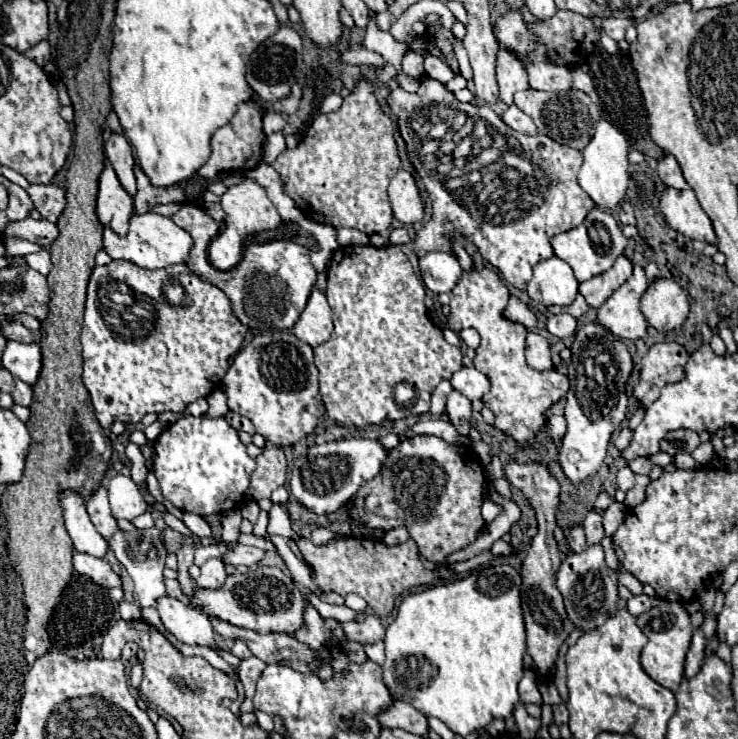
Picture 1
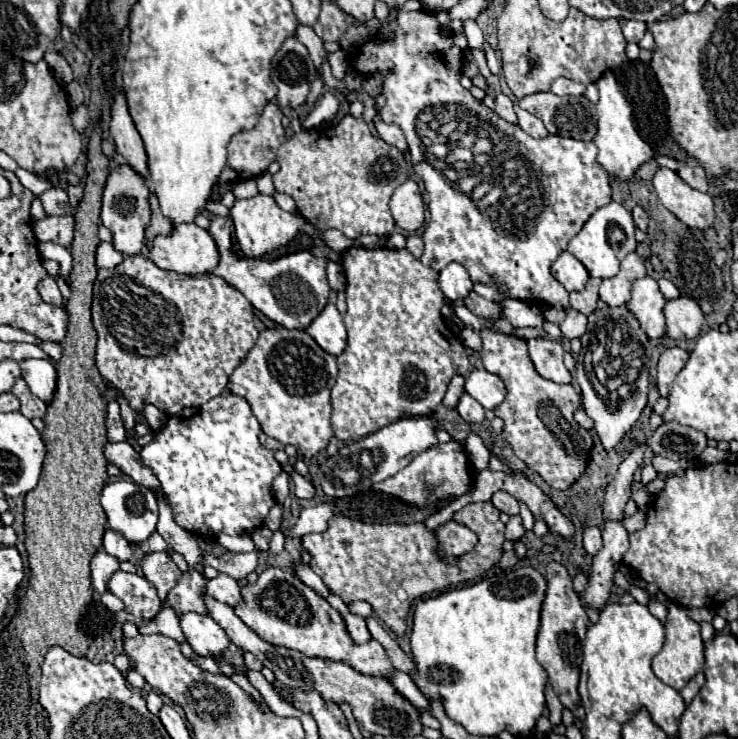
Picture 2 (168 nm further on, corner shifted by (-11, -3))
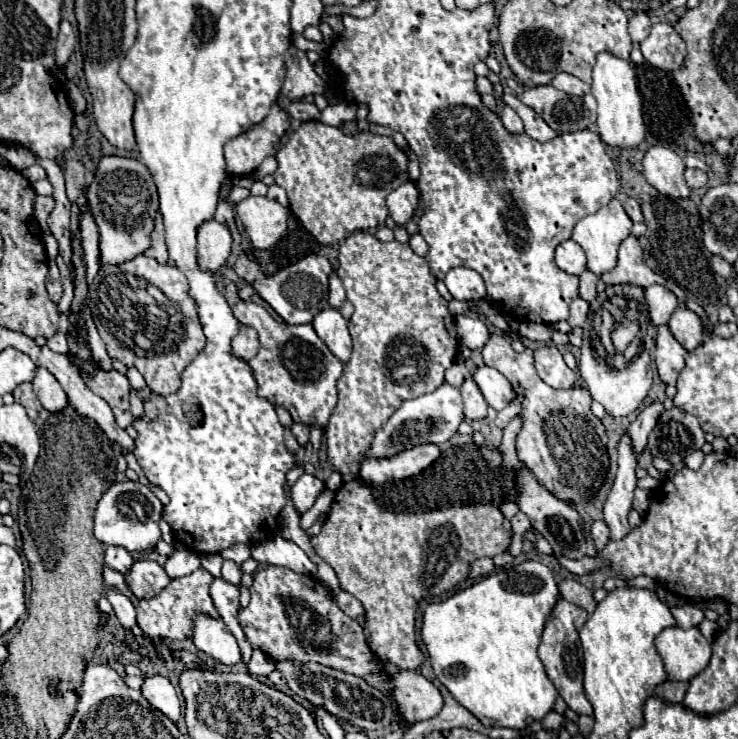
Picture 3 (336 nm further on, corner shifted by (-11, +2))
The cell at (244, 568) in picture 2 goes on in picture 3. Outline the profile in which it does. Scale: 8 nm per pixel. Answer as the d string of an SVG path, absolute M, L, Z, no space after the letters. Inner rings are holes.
M224 561L224 565L222 565L222 579L232 583L232 585L238 585L240 577L242 577L240 565L234 563L234 561Z

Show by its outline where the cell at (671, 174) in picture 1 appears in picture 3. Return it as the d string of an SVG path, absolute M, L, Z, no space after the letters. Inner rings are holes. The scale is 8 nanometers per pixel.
M686 169L686 171L684 171L684 181L686 181L686 185L688 185L690 189L700 189L700 187L706 187L708 177L706 177L706 173L700 171L700 169Z

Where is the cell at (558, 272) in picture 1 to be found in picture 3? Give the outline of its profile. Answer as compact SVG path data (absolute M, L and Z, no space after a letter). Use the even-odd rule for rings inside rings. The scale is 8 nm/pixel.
M568 239L564 243L560 243L556 247L556 265L566 271L566 273L572 273L572 275L580 275L582 271L586 271L586 255L584 255L584 249Z

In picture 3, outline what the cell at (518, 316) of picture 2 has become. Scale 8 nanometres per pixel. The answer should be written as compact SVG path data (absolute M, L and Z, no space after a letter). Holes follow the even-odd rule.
M468 267L450 269L444 283L454 299L464 301L464 299L484 299L486 297L484 281L480 273L476 273L474 269L468 269Z

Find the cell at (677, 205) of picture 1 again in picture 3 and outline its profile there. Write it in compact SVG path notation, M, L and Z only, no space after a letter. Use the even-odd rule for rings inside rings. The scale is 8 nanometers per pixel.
M650 147L644 153L642 167L642 173L648 179L648 183L666 197L686 199L690 195L688 185L684 185L684 163L680 155L670 147Z

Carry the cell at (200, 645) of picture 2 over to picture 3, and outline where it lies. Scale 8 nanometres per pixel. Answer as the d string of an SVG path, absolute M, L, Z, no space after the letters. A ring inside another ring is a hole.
M198 615L194 627L196 629L192 641L200 651L204 651L206 655L214 657L218 663L224 665L236 665L238 661L242 661L236 637L230 633L224 621Z

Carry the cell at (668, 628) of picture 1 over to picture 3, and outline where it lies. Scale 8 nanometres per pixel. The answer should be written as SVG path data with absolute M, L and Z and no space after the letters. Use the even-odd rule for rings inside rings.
M668 627L656 637L656 649L664 661L668 681L690 681L710 661L710 643L698 627Z

